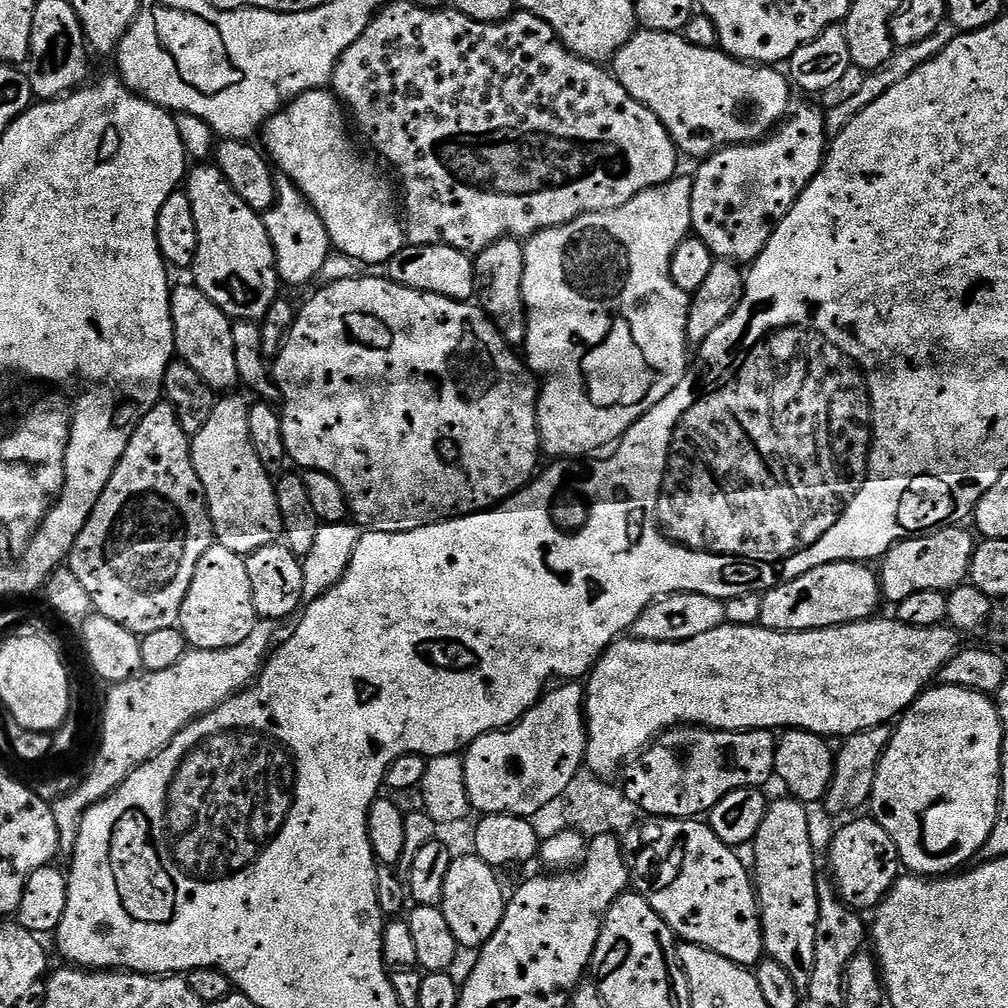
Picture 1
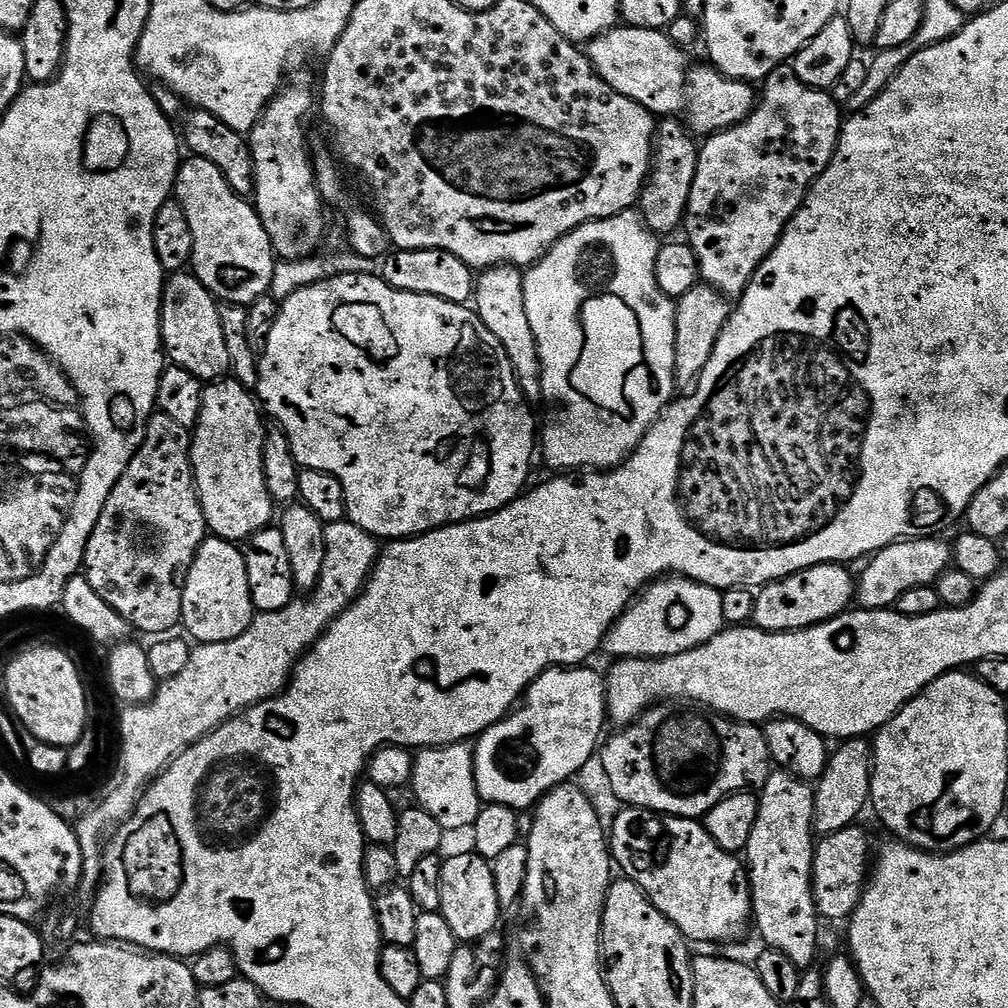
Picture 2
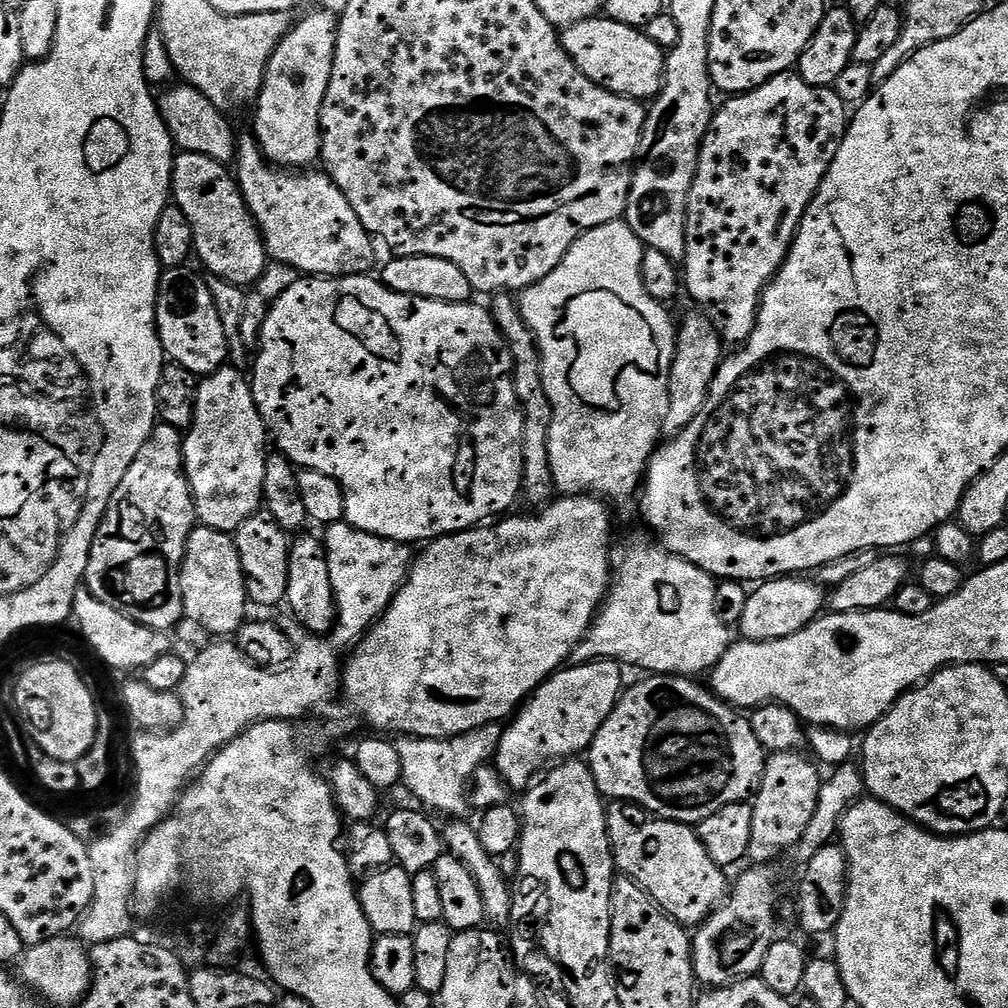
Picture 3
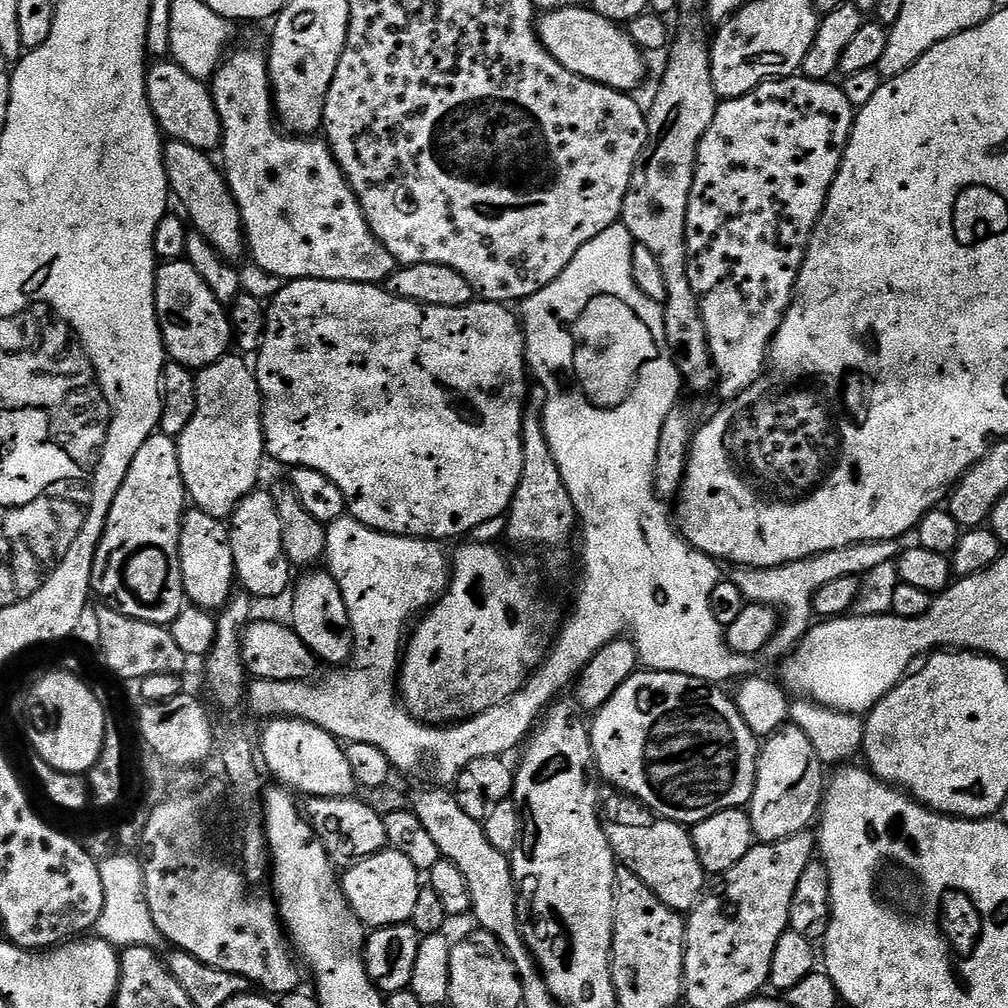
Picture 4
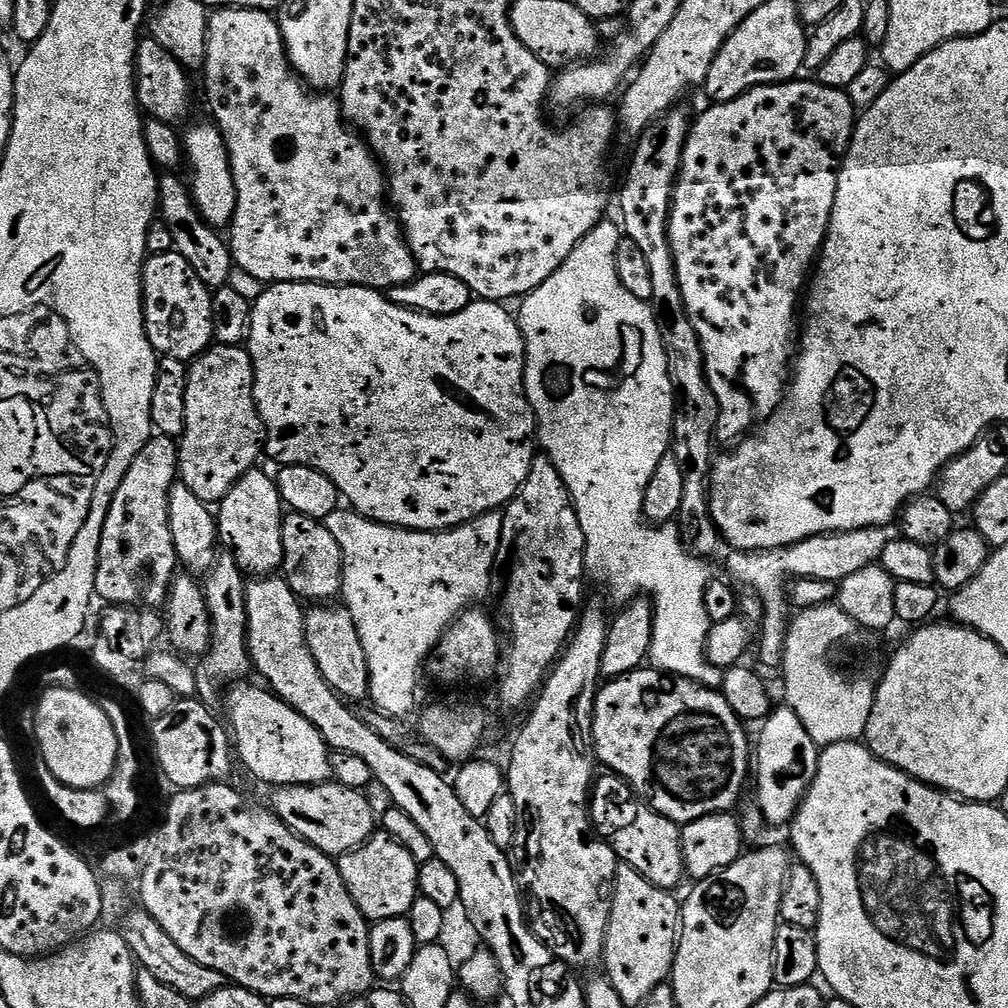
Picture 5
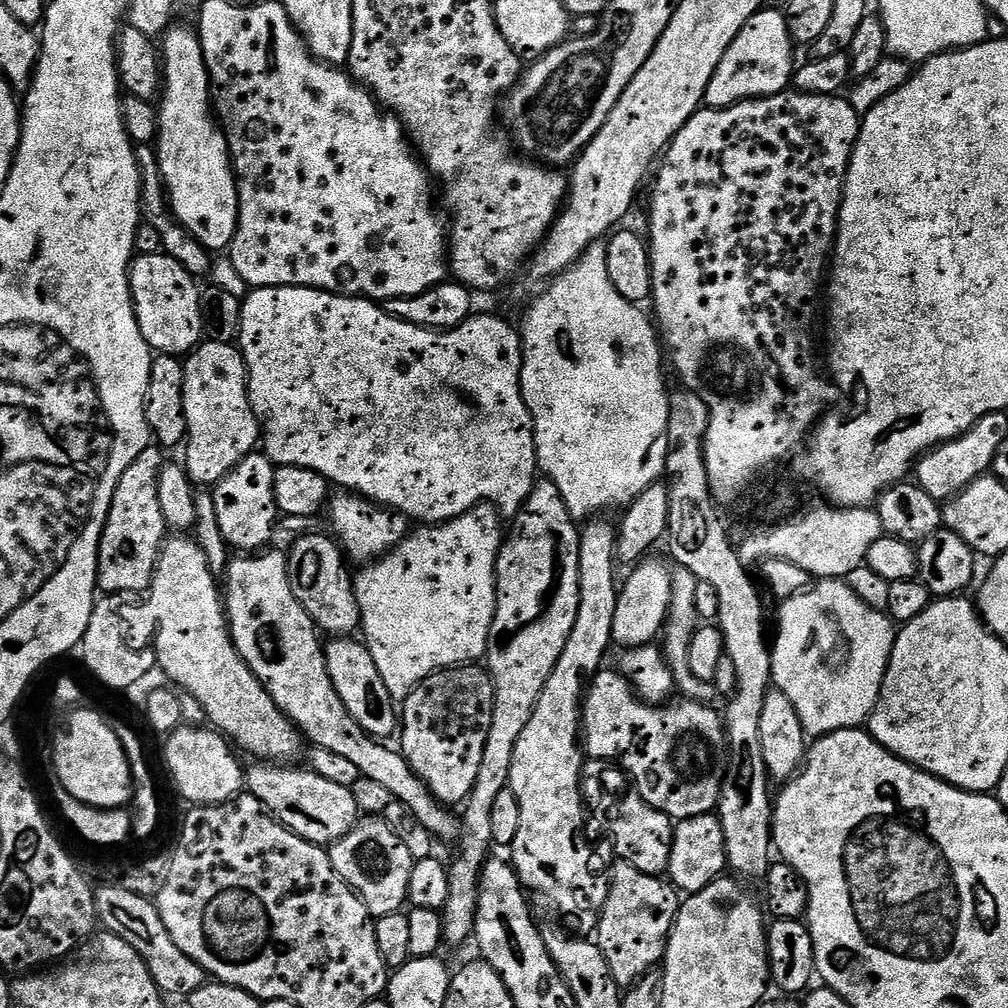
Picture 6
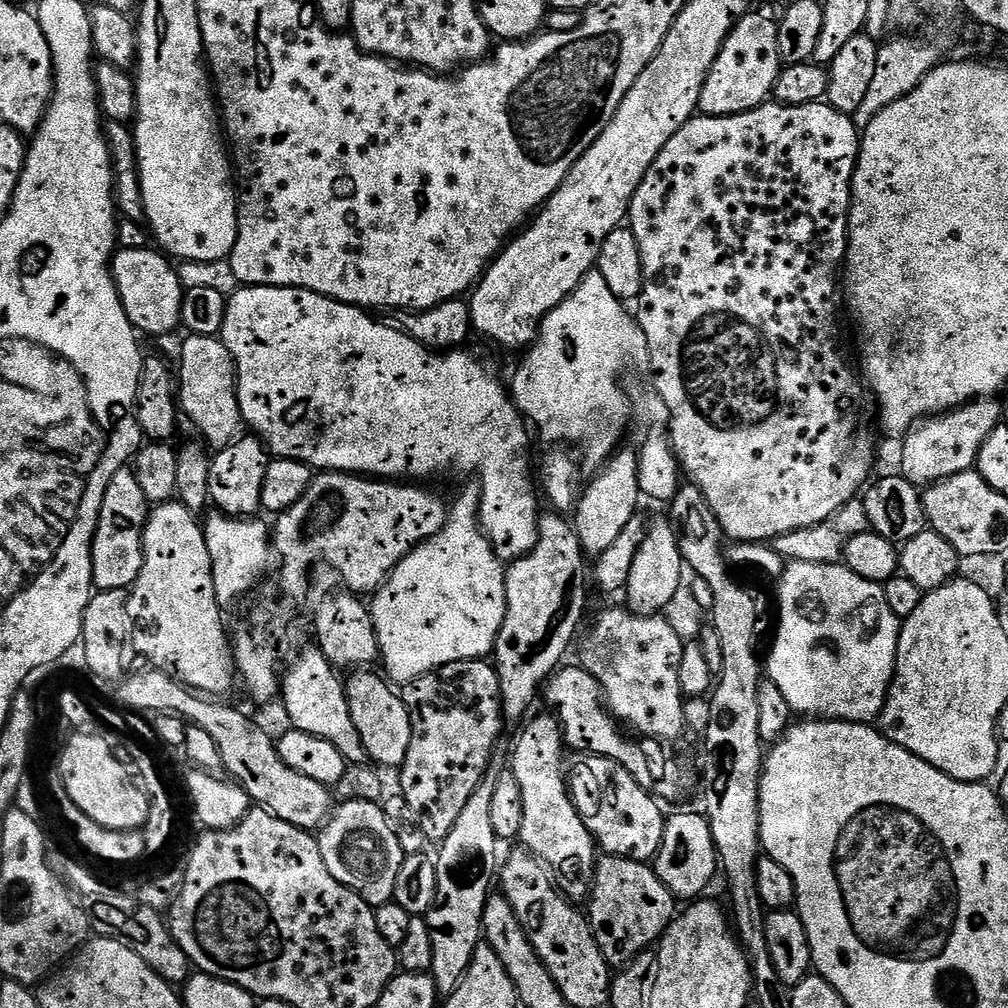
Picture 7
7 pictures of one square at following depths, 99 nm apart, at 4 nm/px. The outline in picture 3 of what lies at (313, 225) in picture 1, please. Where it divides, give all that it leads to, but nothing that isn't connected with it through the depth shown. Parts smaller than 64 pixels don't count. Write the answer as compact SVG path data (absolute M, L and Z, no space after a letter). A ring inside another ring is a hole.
M327 10L312 12L297 19L292 29L282 37L266 66L264 85L254 101L256 108L256 129L254 135L269 164L285 170L308 170L312 163L320 160L322 134L320 115L322 102L326 102L326 86L330 86L330 74L334 70L334 50L336 49L337 17Z

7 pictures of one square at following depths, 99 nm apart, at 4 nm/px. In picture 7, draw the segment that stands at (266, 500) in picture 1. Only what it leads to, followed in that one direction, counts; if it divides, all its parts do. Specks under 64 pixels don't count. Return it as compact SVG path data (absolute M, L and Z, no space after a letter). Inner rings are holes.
M214 336L187 337L188 341L180 348L180 372L178 368L178 404L183 415L196 423L198 431L204 435L203 443L209 449L228 448L240 439L245 427L244 416L240 412L240 403L236 397L236 363L232 360L230 350L226 350L223 340Z

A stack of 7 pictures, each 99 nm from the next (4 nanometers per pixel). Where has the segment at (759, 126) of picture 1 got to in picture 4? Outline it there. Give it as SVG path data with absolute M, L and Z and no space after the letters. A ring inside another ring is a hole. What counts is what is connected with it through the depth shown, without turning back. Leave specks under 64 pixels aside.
M591 7L553 8L539 17L536 32L542 46L554 58L570 70L587 80L610 86L619 92L635 93L644 80L644 60L639 46L628 37L621 25L602 18Z

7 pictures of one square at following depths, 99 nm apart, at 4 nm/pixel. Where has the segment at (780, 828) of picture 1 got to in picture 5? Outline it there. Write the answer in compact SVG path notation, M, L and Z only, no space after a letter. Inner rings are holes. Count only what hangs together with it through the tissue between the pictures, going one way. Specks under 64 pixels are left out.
M780 706L769 712L768 719L759 725L760 737L754 740L754 784L756 800L765 825L791 825L800 809L808 788L818 770L821 749L810 738L798 714L790 707Z

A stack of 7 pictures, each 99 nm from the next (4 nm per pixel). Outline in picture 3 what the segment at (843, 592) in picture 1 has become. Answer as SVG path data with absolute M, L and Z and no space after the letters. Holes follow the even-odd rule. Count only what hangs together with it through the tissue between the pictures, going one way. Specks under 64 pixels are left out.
M793 574L757 583L748 593L746 610L738 625L739 635L745 640L777 640L802 630L817 619L826 608L826 588L815 579L808 579L812 578Z

